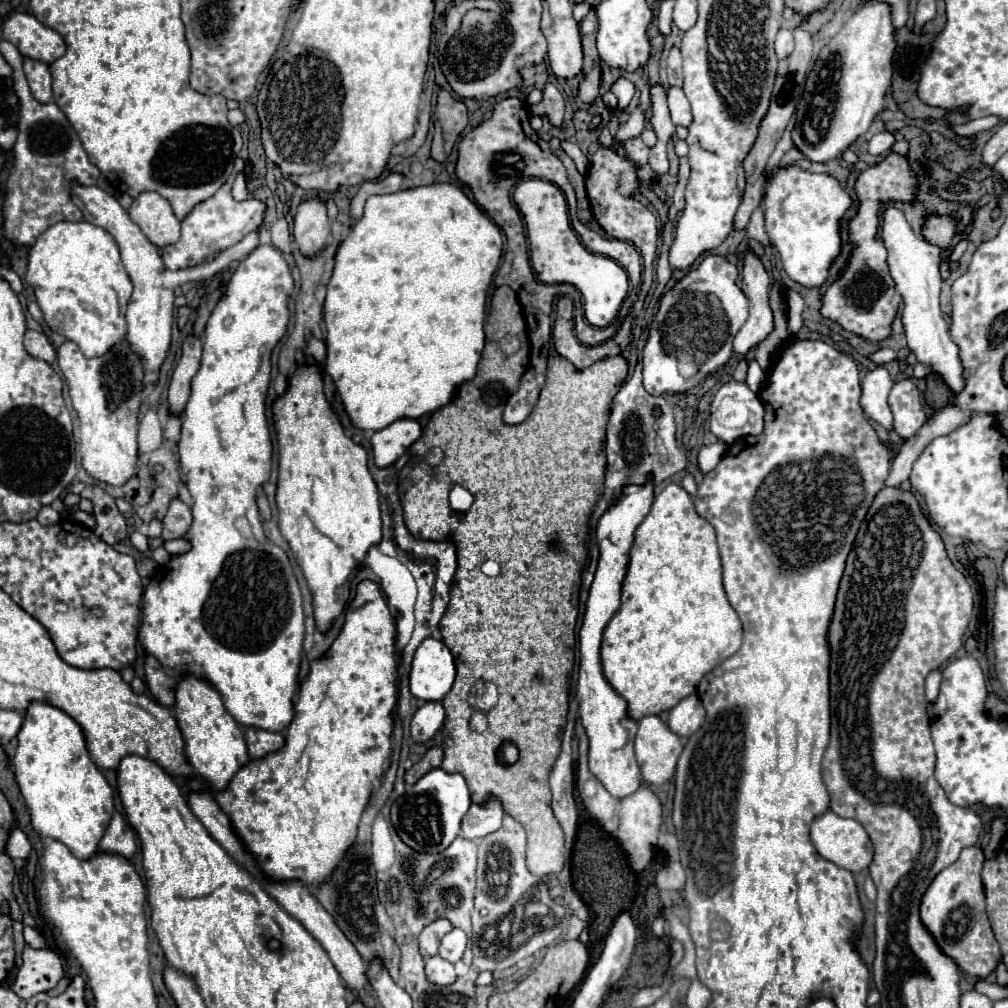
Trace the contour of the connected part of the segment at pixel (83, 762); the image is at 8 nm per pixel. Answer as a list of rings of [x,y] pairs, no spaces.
[[[35,701],[29,705],[25,713],[25,721],[17,739],[19,739],[19,747],[13,757],[13,767],[15,767],[19,791],[31,815],[33,829],[41,837],[51,837],[65,843],[77,859],[91,859],[99,851],[99,841],[105,833],[105,827],[111,821],[115,807],[113,807],[113,789],[109,787],[107,779],[97,769],[97,765],[91,761],[81,727],[61,709]]]

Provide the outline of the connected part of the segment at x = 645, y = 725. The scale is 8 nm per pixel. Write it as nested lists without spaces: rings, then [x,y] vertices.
[[[647,715],[639,721],[639,731],[635,735],[635,757],[645,783],[667,783],[675,773],[681,751],[681,739],[669,731],[667,723],[663,723],[659,715]]]

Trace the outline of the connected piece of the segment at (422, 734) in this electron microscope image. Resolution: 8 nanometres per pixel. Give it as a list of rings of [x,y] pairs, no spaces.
[[[423,703],[411,719],[411,737],[417,743],[429,741],[443,725],[445,709],[441,703]]]

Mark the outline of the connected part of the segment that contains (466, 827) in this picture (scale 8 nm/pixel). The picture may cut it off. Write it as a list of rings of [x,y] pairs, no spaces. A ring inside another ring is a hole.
[[[491,797],[487,803],[483,805],[471,805],[467,815],[463,817],[461,823],[461,835],[465,839],[481,839],[493,831],[497,831],[501,827],[503,821],[503,807],[501,801]]]

